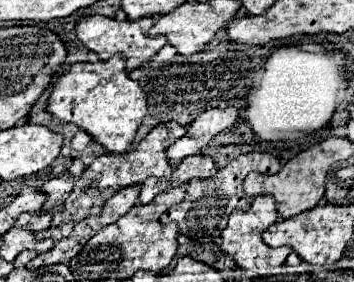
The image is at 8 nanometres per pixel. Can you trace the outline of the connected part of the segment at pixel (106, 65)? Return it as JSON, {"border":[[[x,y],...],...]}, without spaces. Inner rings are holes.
{"border":[[[111,56],[105,62],[77,62],[63,72],[47,98],[47,112],[63,122],[85,130],[97,144],[109,152],[125,152],[135,138],[141,120],[147,114],[147,96],[141,86],[125,72],[125,58]]]}

